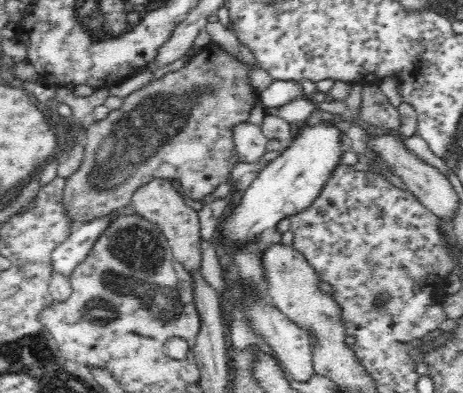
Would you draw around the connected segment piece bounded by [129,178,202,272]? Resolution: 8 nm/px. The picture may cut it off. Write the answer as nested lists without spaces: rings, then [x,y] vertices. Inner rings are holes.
[[[154,178],[148,184],[138,188],[132,196],[129,208],[162,229],[173,255],[188,272],[192,269],[199,270],[200,245],[202,242],[198,212],[184,202],[182,194],[176,191],[170,179]]]

